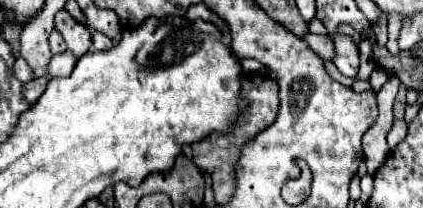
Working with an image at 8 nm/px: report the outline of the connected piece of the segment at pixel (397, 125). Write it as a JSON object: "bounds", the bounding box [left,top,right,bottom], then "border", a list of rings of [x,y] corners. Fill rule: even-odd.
{"bounds":[386,118,406,148],"border":[[[394,118],[392,128],[390,128],[388,136],[386,136],[386,138],[388,138],[390,148],[396,148],[396,144],[404,140],[404,136],[406,136],[406,130],[404,130],[404,120],[396,120],[396,118]]]}

